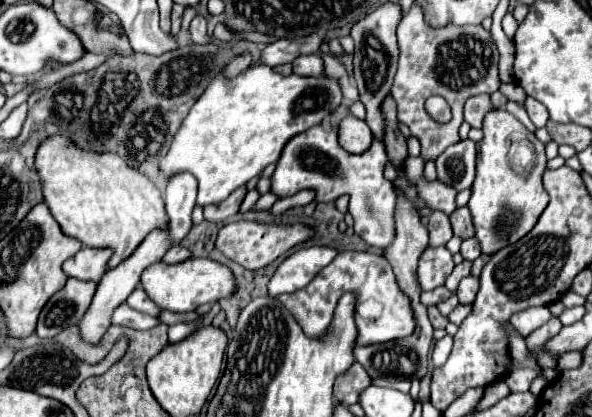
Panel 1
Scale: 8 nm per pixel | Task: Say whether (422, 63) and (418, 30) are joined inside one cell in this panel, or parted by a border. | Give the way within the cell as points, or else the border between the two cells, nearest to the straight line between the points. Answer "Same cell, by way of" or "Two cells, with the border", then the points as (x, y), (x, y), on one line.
Same cell, by way of (420, 40)

